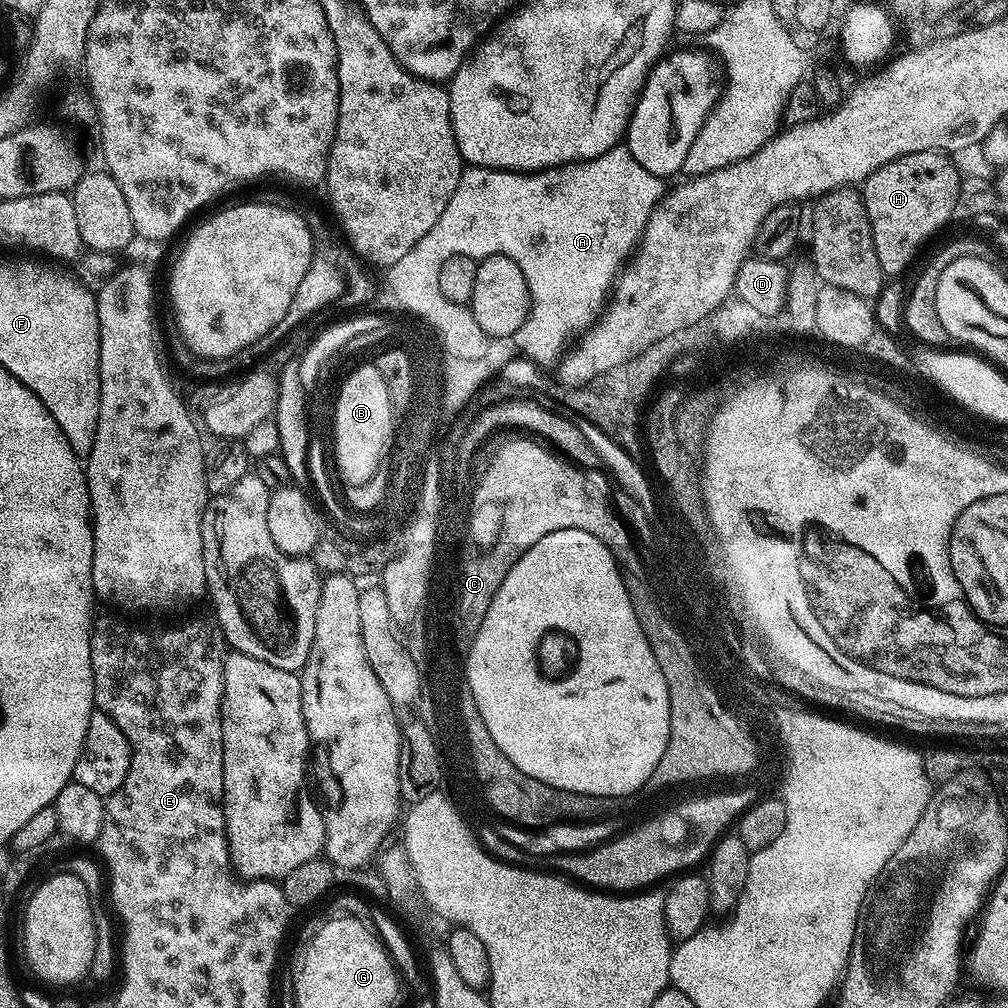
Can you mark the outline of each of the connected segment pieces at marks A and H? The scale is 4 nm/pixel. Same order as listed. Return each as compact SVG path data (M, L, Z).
M617 146L606 150L606 154L598 154L598 158L590 158L582 160L575 164L565 164L559 168L547 168L542 172L527 174L525 172L501 172L496 168L473 168L465 167L463 171L457 175L456 185L450 194L450 202L446 202L446 210L442 210L442 218L438 218L438 222L434 222L434 226L430 226L430 230L422 238L418 238L418 242L410 250L406 250L406 254L402 254L402 258L398 258L398 262L394 262L388 269L392 272L392 289L401 300L401 304L407 309L413 309L415 312L423 313L428 316L428 320L436 320L436 324L440 324L440 320L448 320L448 312L432 312L432 296L436 296L438 289L438 270L442 266L442 262L446 262L446 258L451 256L468 256L477 262L485 260L487 256L505 256L510 258L510 262L518 265L518 270L522 270L522 278L526 278L526 286L530 290L530 298L532 299L532 308L528 312L526 322L522 322L522 326L518 326L518 330L512 335L512 340L516 344L517 353L521 357L525 357L538 364L548 356L552 356L556 350L556 345L563 340L573 337L580 328L591 325L596 313L601 311L605 305L606 297L609 295L610 289L613 287L621 264L629 257L639 241L641 233L644 232L644 226L648 221L653 209L660 203L660 197L666 191L665 181L661 177L650 174L650 170L646 170L646 166L642 166L642 162L638 162L638 158L634 158L631 148L627 146Z
M940 150L931 152L911 152L905 156L886 162L874 170L862 182L862 195L866 214L870 218L870 230L874 234L874 250L885 277L896 278L912 264L912 259L920 252L920 247L943 226L953 219L955 203L958 200L962 175L953 164L953 157Z

